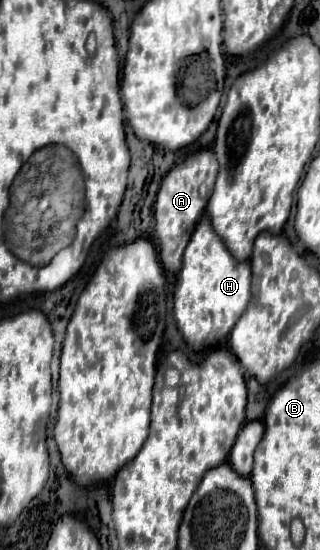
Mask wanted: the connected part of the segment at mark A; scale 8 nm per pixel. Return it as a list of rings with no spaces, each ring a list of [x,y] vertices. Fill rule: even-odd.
[[[198,151],[189,154],[186,159],[176,165],[160,185],[154,203],[154,219],[156,219],[156,239],[160,247],[160,261],[170,273],[178,273],[182,267],[184,247],[196,229],[196,223],[206,211],[206,203],[212,195],[212,187],[218,175],[218,159],[212,151]]]

